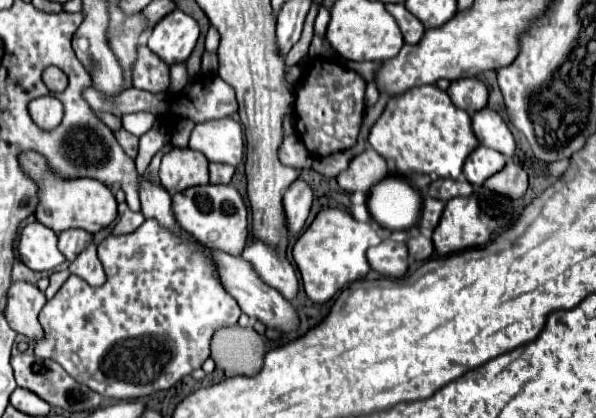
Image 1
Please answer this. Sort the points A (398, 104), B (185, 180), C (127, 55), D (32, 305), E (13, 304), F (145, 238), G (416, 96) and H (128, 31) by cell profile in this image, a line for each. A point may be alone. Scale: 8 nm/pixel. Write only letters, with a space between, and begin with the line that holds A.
A G
B
C H
D E
F

